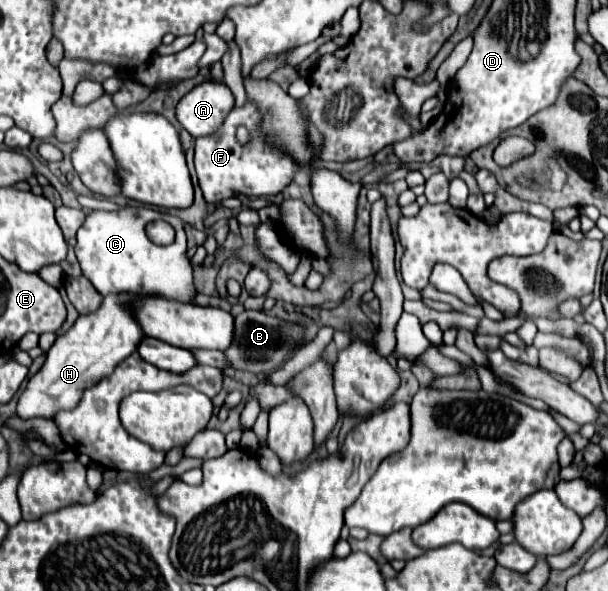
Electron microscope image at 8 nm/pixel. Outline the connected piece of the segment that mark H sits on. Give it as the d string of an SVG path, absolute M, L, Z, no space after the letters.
M111 293L111 295L107 295L95 313L81 315L65 335L57 337L53 347L47 351L47 359L45 359L41 371L29 379L25 391L19 397L17 415L21 419L35 419L35 417L53 419L53 413L57 413L57 409L73 409L73 405L77 401L81 401L81 393L85 389L89 389L89 385L93 385L93 381L101 381L101 377L107 377L109 373L113 373L113 369L125 357L129 357L133 351L137 351L137 345L143 339L143 331L137 325L137 321L133 319L129 307L125 307L125 303L129 303L133 297L137 297L137 295L133 295L133 293Z

